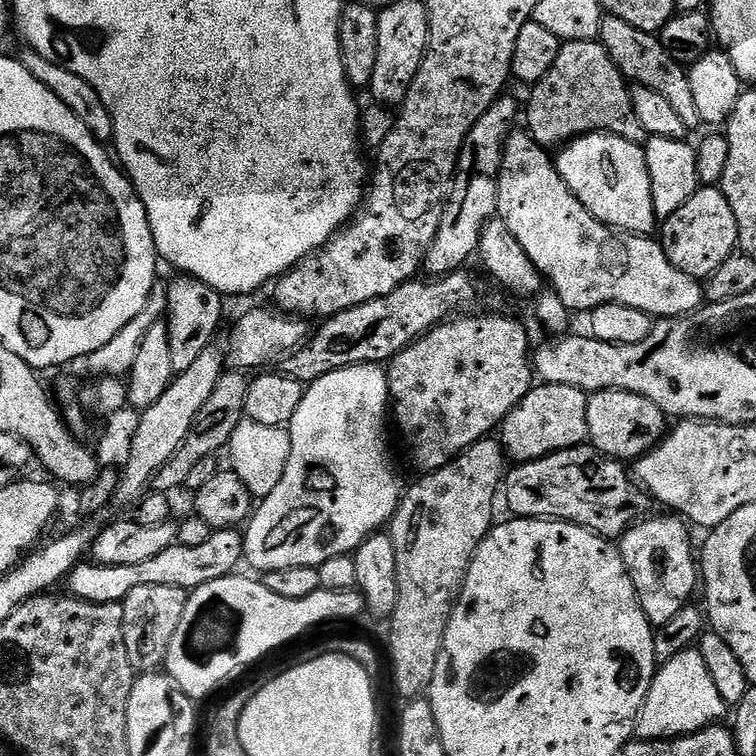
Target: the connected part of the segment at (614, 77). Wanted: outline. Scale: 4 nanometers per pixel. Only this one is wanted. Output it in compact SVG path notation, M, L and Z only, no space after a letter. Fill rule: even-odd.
M596 40L561 43L554 66L550 66L538 83L531 85L530 92L526 131L545 150L559 149L569 140L590 132L613 132L635 144L648 143L648 132L642 130L642 122L634 114L629 81Z

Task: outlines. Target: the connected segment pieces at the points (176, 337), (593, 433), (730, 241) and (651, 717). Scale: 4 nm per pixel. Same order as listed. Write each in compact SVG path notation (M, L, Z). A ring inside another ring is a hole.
M183 274L175 277L173 284L167 285L168 310L166 323L169 330L169 344L173 370L176 374L185 372L202 354L202 350L214 343L216 331L220 328L220 319L224 316L225 297L214 291L211 286L192 276Z
M606 390L589 395L586 406L588 440L591 447L598 449L609 460L635 462L656 447L666 435L666 417L664 412L654 406L644 396L622 390Z
M716 186L697 188L691 198L674 210L674 214L663 217L658 228L658 242L664 247L666 258L682 270L682 274L701 282L707 280L737 251L740 242L738 222L723 191Z
M695 647L663 661L656 669L646 702L640 707L635 735L642 740L674 740L677 736L690 736L715 725L724 716L726 705L722 694L714 687L714 678L702 662L702 654Z

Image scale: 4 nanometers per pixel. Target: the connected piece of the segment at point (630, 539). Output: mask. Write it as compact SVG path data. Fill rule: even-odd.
M664 515L668 516L660 516L657 520L645 518L633 524L618 540L624 565L634 582L638 602L653 626L670 622L670 618L674 618L674 614L678 614L678 610L689 607L691 600L688 599L691 598L692 591L695 588L697 591L698 588L698 556L695 551L692 553L692 536L688 533L689 525L679 515Z

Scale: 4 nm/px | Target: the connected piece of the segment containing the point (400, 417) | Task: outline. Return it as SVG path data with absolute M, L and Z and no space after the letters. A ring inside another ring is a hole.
M464 314L461 315L459 318L453 318L445 323L437 324L435 328L431 328L429 332L426 333L425 336L421 338L421 340L415 340L414 343L409 346L406 350L402 350L398 353L396 357L391 360L391 362L387 365L386 371L388 374L388 395L391 400L390 408L391 411L394 413L394 424L396 427L396 424L398 427L400 427L400 432L402 435L404 435L404 440L406 443L408 443L408 452L410 455L412 455L412 464L414 467L417 468L417 473L420 474L427 474L429 472L437 472L439 468L442 466L446 466L452 459L454 459L455 456L461 456L462 453L466 449L469 448L472 444L478 443L478 441L485 439L489 435L488 432L491 430L492 427L495 429L497 426L503 425L504 419L507 418L507 416L510 415L512 411L516 407L520 405L522 402L522 398L525 396L529 390L534 387L534 360L533 357L530 355L530 348L528 352L528 332L526 329L523 328L522 325L519 324L518 321L515 320L512 316L476 316L477 314Z

